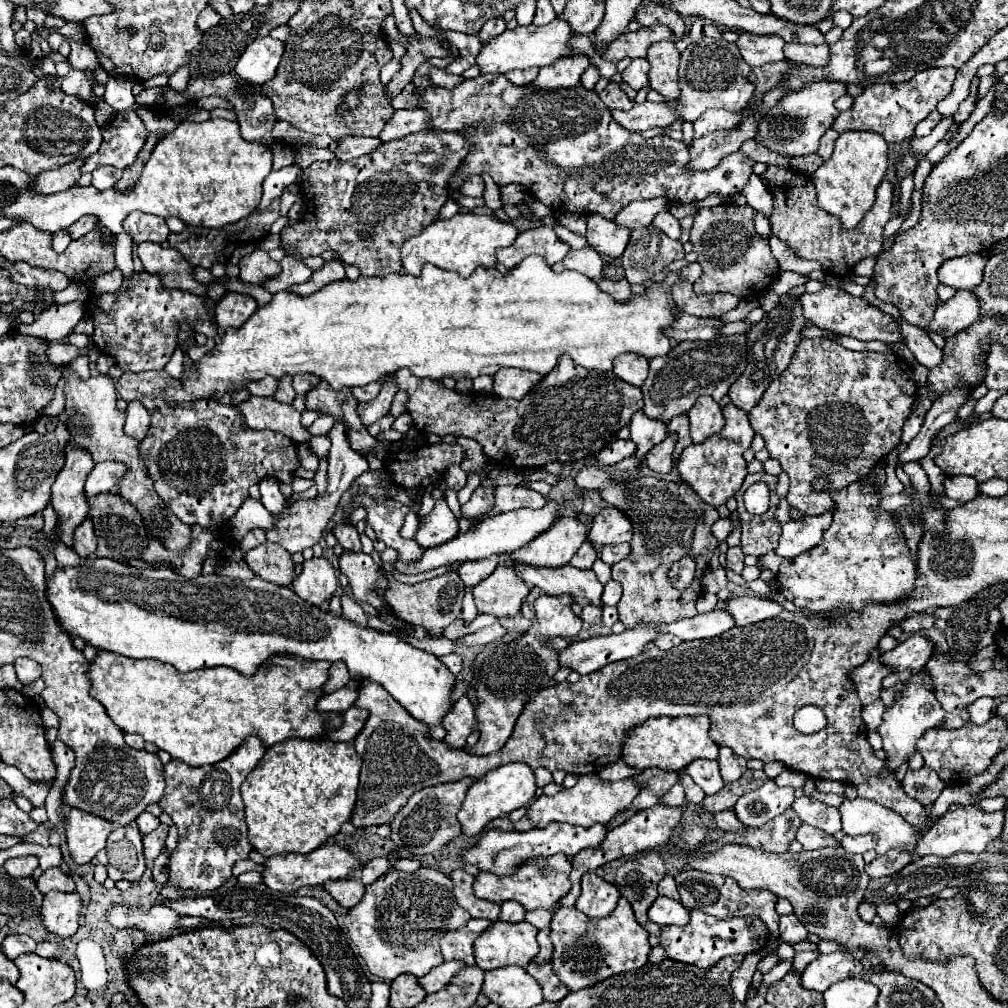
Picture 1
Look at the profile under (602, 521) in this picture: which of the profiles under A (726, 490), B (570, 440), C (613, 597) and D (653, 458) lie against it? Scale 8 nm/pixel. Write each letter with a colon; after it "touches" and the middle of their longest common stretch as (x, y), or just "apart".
A: apart
B: apart
C: apart
D: apart

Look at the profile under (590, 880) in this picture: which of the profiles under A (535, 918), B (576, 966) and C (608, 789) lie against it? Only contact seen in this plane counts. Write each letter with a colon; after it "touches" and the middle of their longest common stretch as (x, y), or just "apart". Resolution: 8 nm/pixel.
A: apart
B: touches (597, 917)
C: apart

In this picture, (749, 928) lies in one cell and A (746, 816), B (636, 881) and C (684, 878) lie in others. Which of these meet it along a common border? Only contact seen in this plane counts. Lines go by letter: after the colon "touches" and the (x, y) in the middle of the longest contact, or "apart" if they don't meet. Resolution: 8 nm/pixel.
A: apart
B: touches (659, 935)
C: touches (729, 917)

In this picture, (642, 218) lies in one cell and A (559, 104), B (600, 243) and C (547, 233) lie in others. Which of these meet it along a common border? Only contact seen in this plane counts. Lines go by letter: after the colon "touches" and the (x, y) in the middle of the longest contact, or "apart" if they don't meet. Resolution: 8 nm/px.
A: touches (643, 199)
B: touches (622, 225)
C: apart

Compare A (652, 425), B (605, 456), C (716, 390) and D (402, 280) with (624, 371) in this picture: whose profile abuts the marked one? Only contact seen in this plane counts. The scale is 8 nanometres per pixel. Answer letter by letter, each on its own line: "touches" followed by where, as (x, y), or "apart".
A: apart
B: apart
C: touches (647, 373)
D: touches (628, 352)

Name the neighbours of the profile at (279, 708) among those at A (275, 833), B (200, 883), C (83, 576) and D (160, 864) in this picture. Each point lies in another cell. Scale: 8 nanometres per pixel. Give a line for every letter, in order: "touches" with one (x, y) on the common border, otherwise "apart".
A: touches (295, 737)
B: touches (225, 757)
C: touches (213, 666)
D: apart

